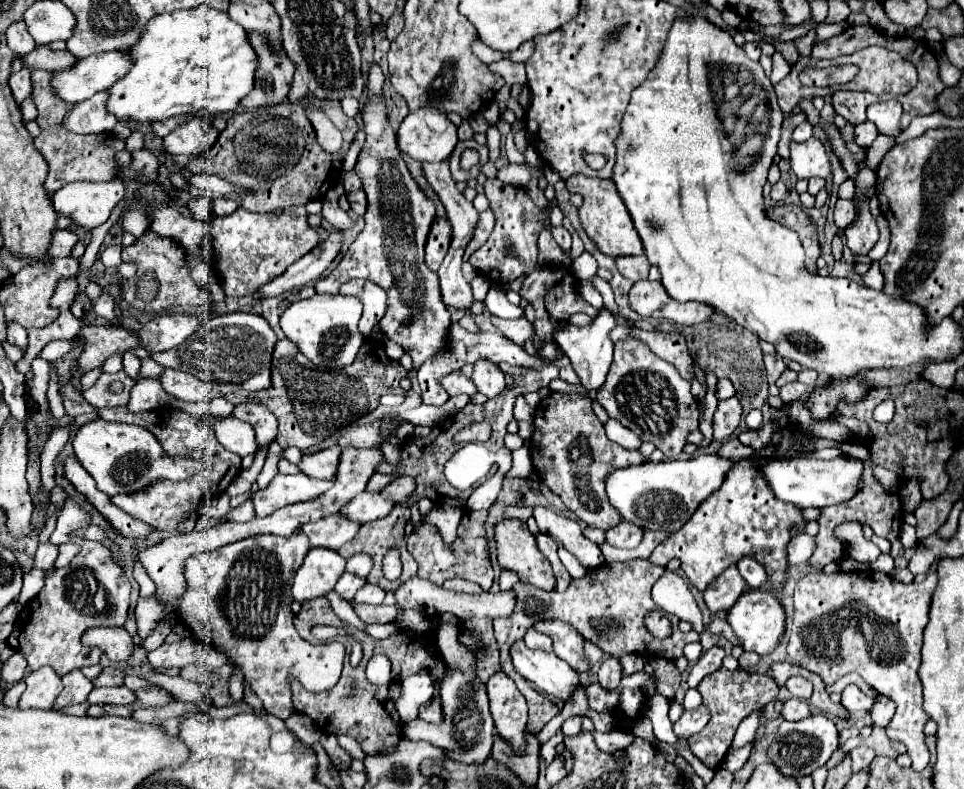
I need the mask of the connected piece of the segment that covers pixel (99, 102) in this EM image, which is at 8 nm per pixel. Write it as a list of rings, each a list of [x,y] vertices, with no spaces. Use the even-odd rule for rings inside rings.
[[[107,92],[95,94],[93,98],[79,102],[73,110],[65,116],[65,126],[77,134],[99,134],[99,132],[113,132],[117,118],[105,112],[105,102],[109,100]]]

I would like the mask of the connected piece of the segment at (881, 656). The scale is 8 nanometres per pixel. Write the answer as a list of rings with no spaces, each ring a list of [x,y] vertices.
[[[811,572],[797,582],[795,588],[795,614],[791,624],[791,640],[787,652],[793,662],[819,674],[825,684],[833,684],[849,672],[857,672],[871,688],[881,696],[891,698],[897,704],[897,712],[887,726],[887,736],[905,742],[907,754],[913,760],[913,770],[923,770],[929,764],[929,750],[925,746],[923,726],[929,716],[923,710],[923,692],[917,668],[921,662],[923,628],[927,624],[929,598],[937,584],[937,574],[931,572],[923,582],[903,584],[885,572],[837,572],[827,576],[825,572]]]

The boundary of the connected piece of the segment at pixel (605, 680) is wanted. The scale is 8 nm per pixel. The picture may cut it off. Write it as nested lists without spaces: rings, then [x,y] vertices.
[[[607,656],[599,668],[599,684],[607,690],[615,690],[621,682],[621,676],[623,676],[623,666],[619,658]]]

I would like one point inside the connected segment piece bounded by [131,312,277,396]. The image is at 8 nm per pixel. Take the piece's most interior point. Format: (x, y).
(231, 352)

